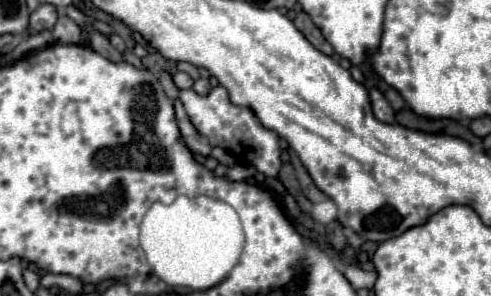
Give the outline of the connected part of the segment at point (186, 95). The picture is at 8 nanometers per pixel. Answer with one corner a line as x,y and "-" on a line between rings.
216,86
210,90
208,96
198,96
194,90
180,90
180,100
184,102
184,108
194,124
194,128
208,136
212,146
226,148
232,152
240,162
256,166
258,172
266,176
278,176
282,160
280,160
280,146
278,146
278,134
274,130
266,130
258,118
252,114
246,106
236,106
230,102
226,88

